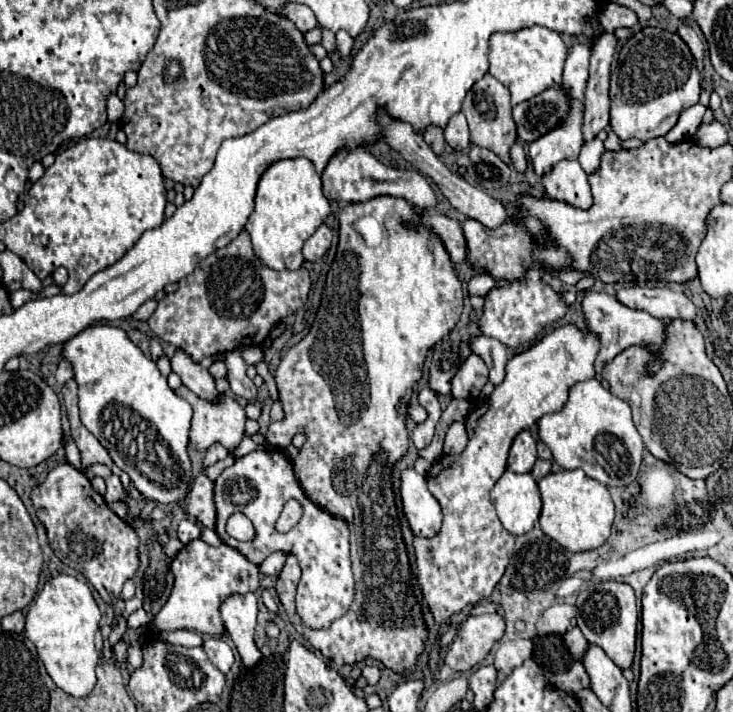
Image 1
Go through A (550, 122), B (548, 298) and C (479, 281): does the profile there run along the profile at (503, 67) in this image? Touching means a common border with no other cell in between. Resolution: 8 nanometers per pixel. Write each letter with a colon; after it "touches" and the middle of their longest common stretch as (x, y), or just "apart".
A: touches (536, 96)
B: apart
C: apart

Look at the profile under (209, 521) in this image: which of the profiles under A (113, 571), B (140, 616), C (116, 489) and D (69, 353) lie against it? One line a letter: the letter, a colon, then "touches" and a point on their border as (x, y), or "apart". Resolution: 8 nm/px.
A: apart
B: apart
C: apart
D: touches (188, 487)

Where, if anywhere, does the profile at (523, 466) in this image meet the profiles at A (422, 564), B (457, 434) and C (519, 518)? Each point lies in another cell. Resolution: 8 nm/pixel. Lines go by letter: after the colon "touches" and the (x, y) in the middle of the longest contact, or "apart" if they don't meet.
A: touches (511, 444)
B: apart
C: touches (518, 473)

